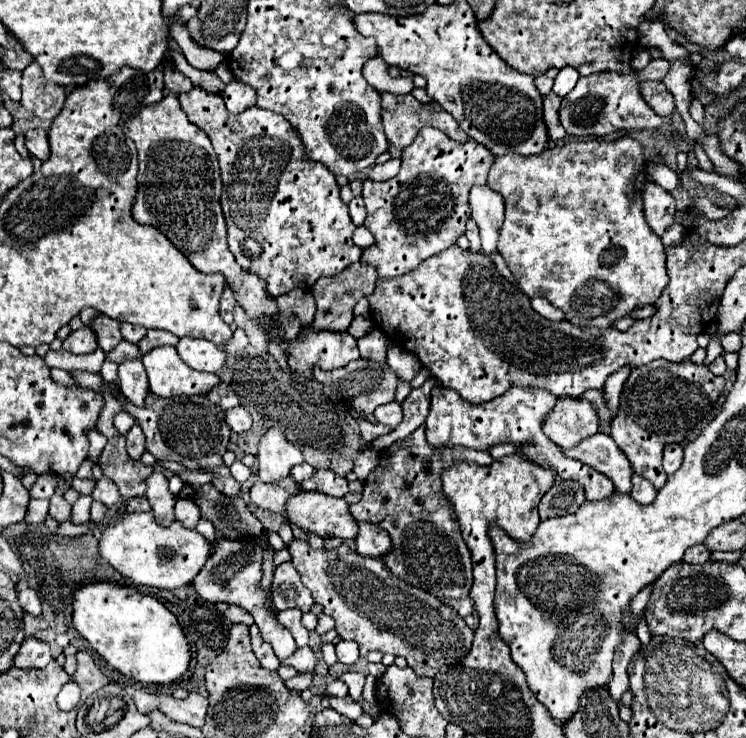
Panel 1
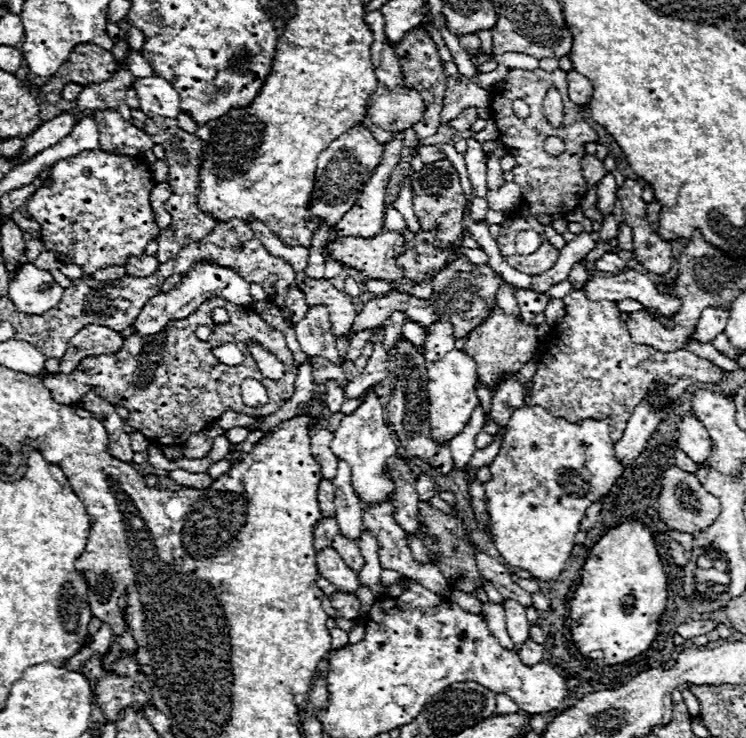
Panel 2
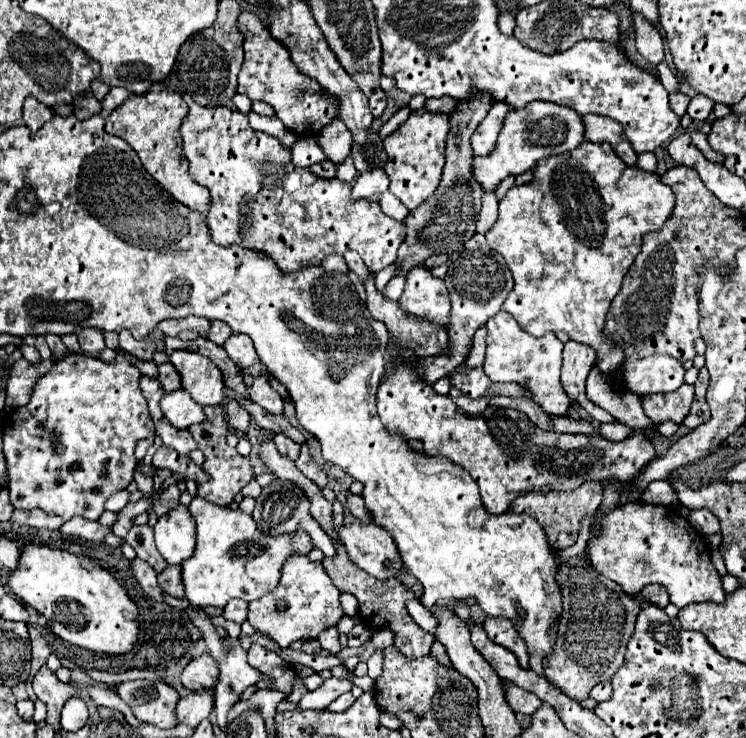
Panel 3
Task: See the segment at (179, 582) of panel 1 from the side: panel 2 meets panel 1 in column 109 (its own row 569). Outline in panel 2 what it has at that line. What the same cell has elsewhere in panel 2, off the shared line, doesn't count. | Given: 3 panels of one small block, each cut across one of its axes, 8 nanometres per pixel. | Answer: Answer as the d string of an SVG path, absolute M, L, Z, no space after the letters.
M540 406L514 410L504 444L488 466L492 478L482 486L488 494L494 546L508 566L528 570L540 580L560 576L586 508L608 494L624 472L614 454L608 418L568 422Z

